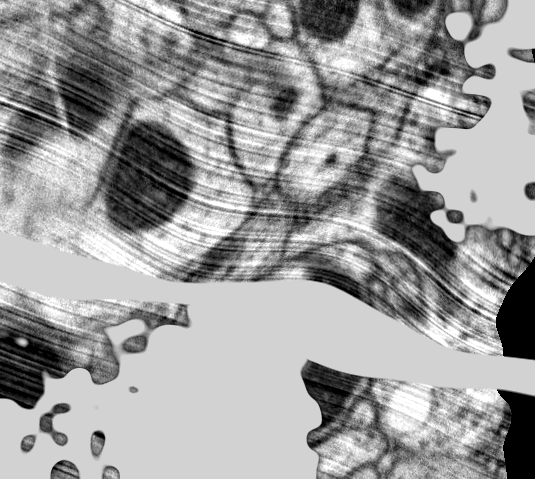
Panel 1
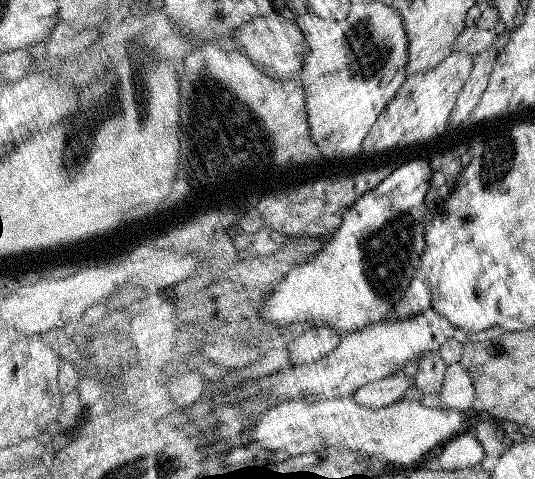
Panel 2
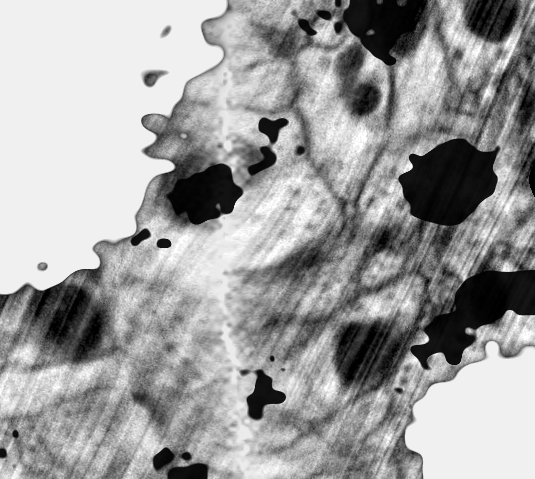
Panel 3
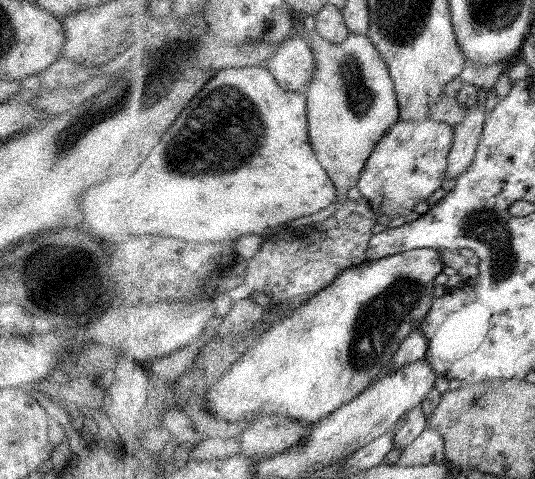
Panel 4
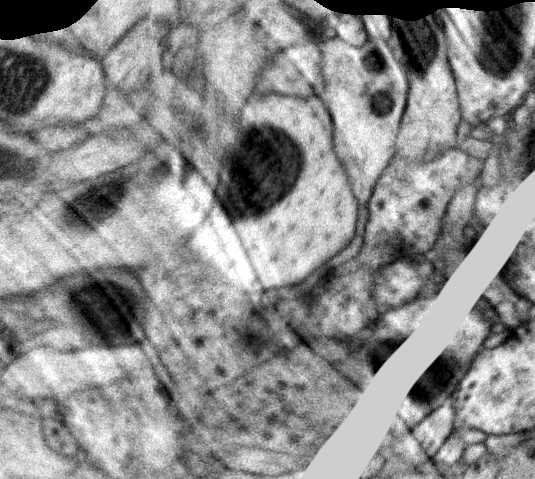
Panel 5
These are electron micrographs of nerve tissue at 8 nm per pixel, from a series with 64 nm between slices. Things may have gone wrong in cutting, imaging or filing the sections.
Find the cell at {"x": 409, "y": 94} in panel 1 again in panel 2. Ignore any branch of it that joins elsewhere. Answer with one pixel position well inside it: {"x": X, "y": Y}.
{"x": 475, "y": 89}

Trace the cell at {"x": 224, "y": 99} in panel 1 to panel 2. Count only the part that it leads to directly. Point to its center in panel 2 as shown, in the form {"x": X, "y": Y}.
{"x": 275, "y": 48}

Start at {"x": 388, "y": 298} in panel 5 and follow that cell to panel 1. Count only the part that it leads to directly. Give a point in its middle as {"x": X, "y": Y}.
{"x": 451, "y": 398}

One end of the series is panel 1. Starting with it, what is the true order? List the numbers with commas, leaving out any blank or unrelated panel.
1, 4, 2, 3, 5

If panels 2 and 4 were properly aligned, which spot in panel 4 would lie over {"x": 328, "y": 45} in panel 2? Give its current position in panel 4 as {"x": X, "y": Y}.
{"x": 327, "y": 64}

